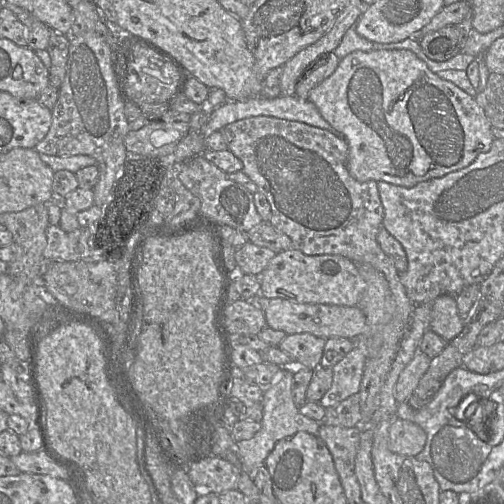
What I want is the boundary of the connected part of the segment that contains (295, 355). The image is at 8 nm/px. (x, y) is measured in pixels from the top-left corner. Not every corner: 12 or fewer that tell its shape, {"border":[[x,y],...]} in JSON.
{"border":[[286,335],[278,348],[298,367],[320,367],[326,339]]}

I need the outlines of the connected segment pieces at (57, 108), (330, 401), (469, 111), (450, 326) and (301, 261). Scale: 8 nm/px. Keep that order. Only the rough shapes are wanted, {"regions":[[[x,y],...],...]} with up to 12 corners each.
{"regions":[[[70,40],[39,154],[94,158],[109,210],[130,157],[113,44]],[[362,344],[332,367],[319,401],[326,409],[358,395],[365,364]],[[354,51],[308,99],[359,182],[402,187],[493,143],[412,51]],[[455,296],[432,303],[430,330],[449,342],[464,326]],[[276,254],[260,296],[354,307],[365,290],[338,255]]]}

